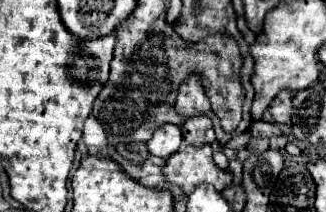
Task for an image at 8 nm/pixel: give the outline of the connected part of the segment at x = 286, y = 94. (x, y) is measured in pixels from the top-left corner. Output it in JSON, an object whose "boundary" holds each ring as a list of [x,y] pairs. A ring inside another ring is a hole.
{"boundary":[[[279,91],[277,99],[271,103],[271,115],[277,123],[291,123],[293,113],[293,93],[291,91]]]}

